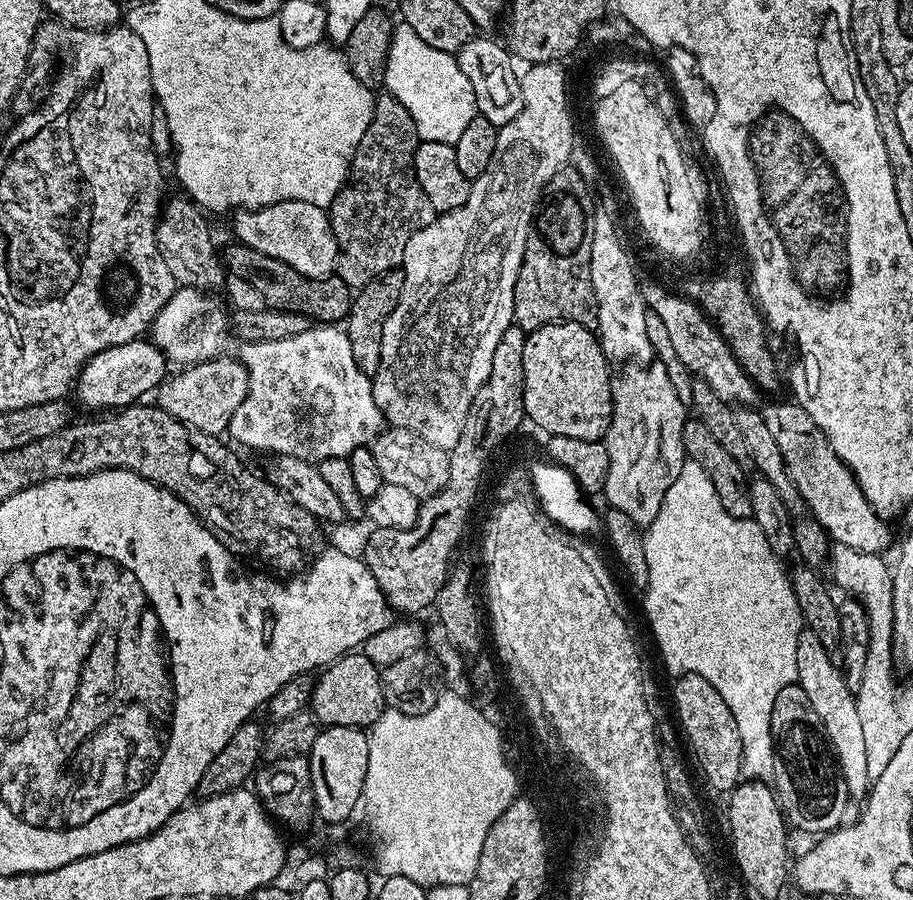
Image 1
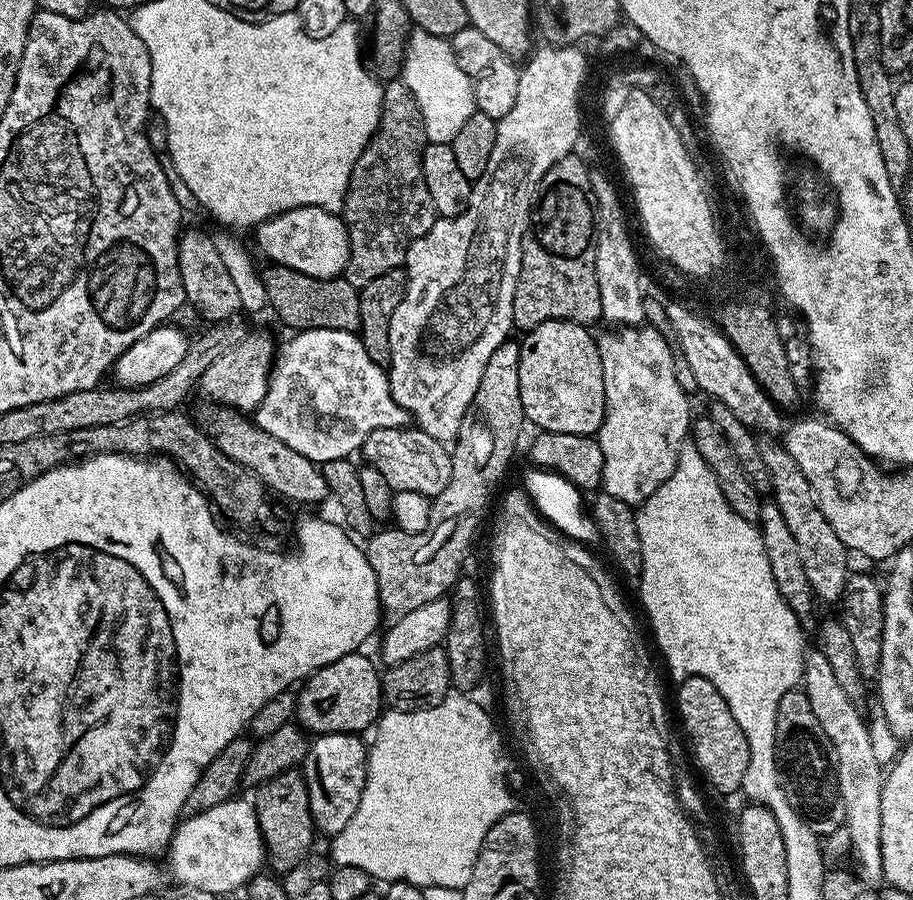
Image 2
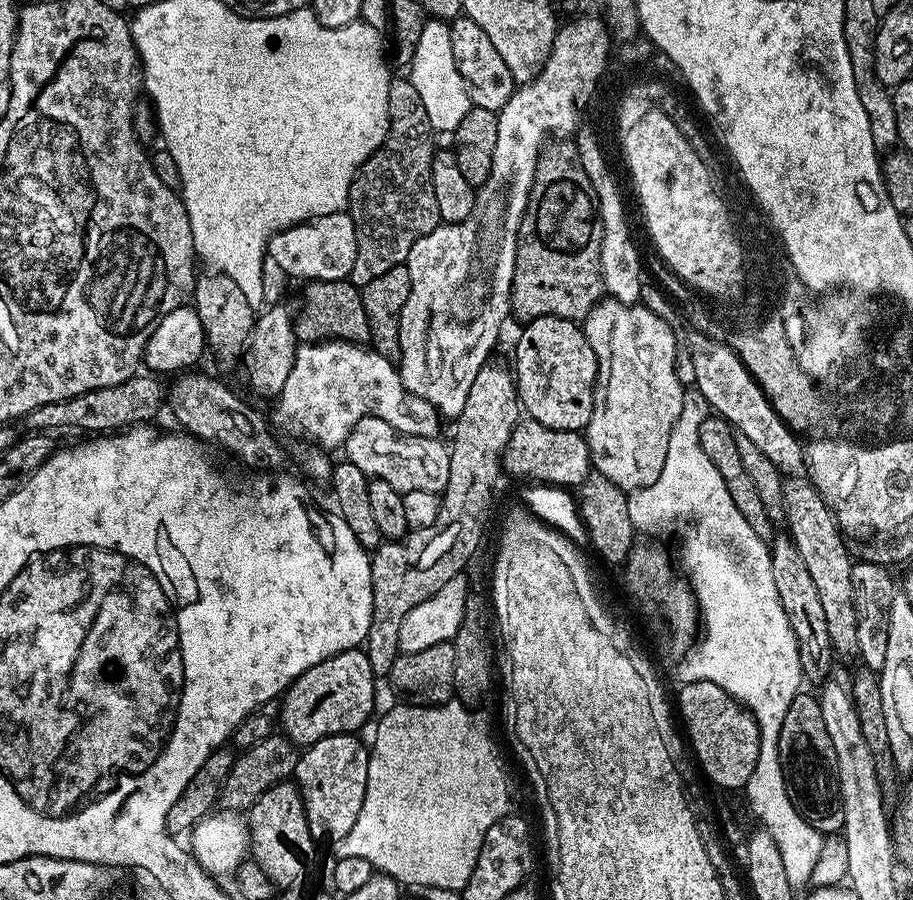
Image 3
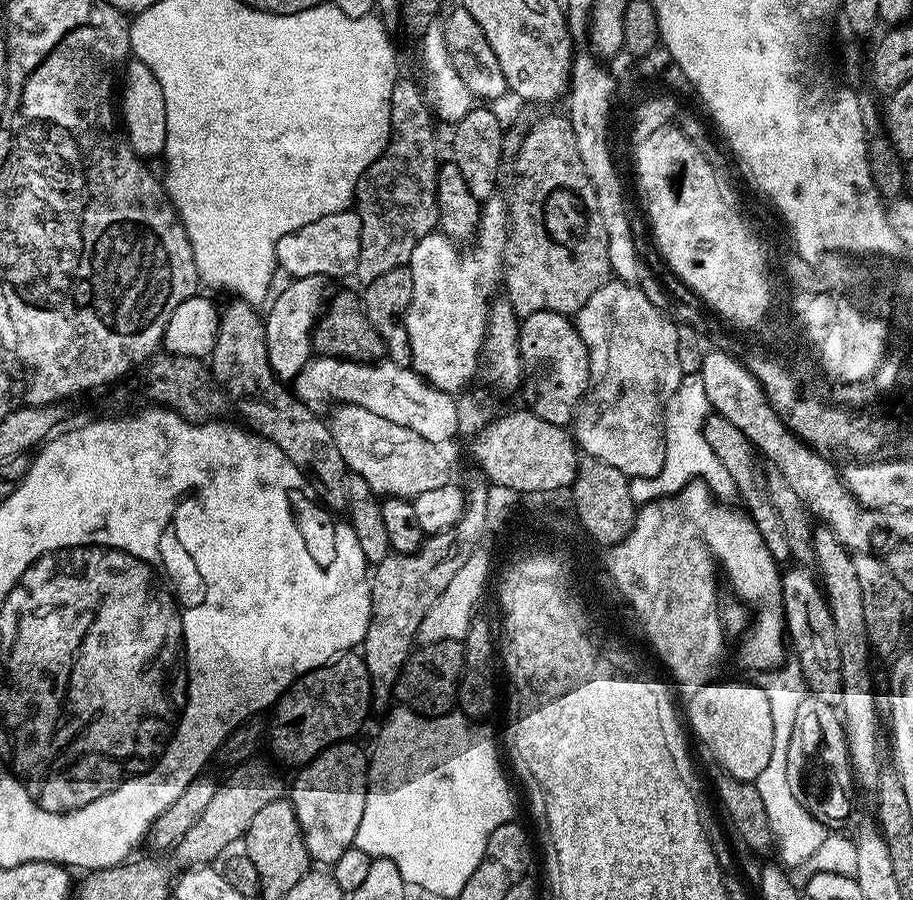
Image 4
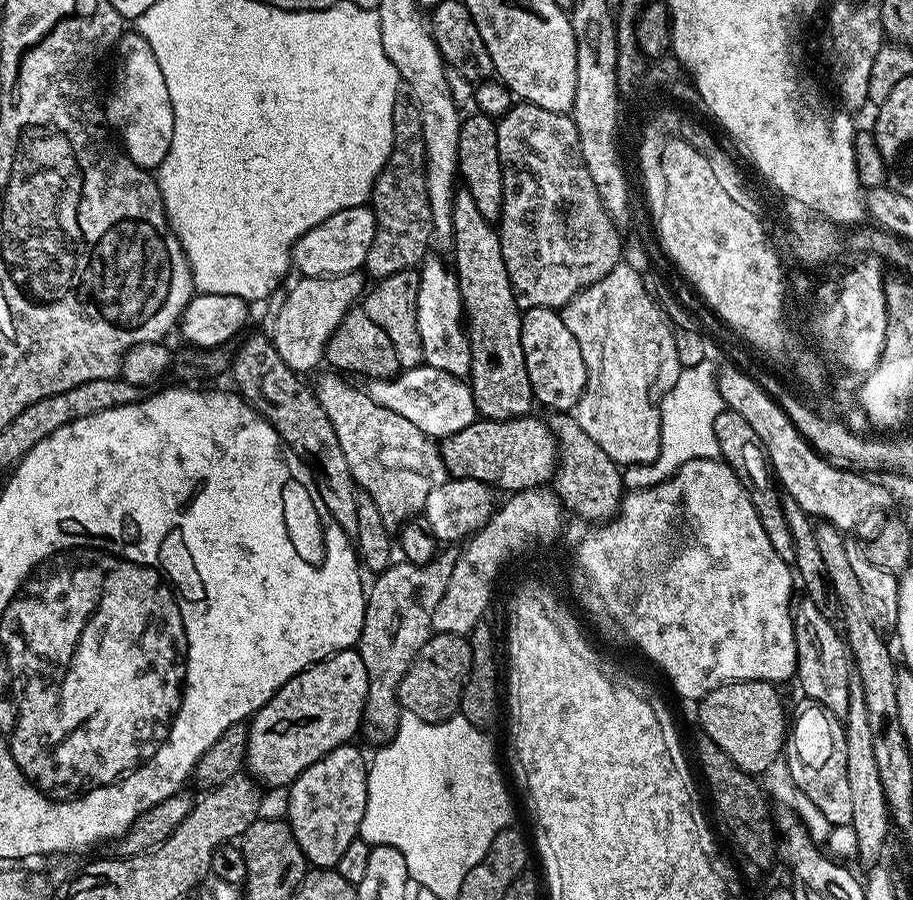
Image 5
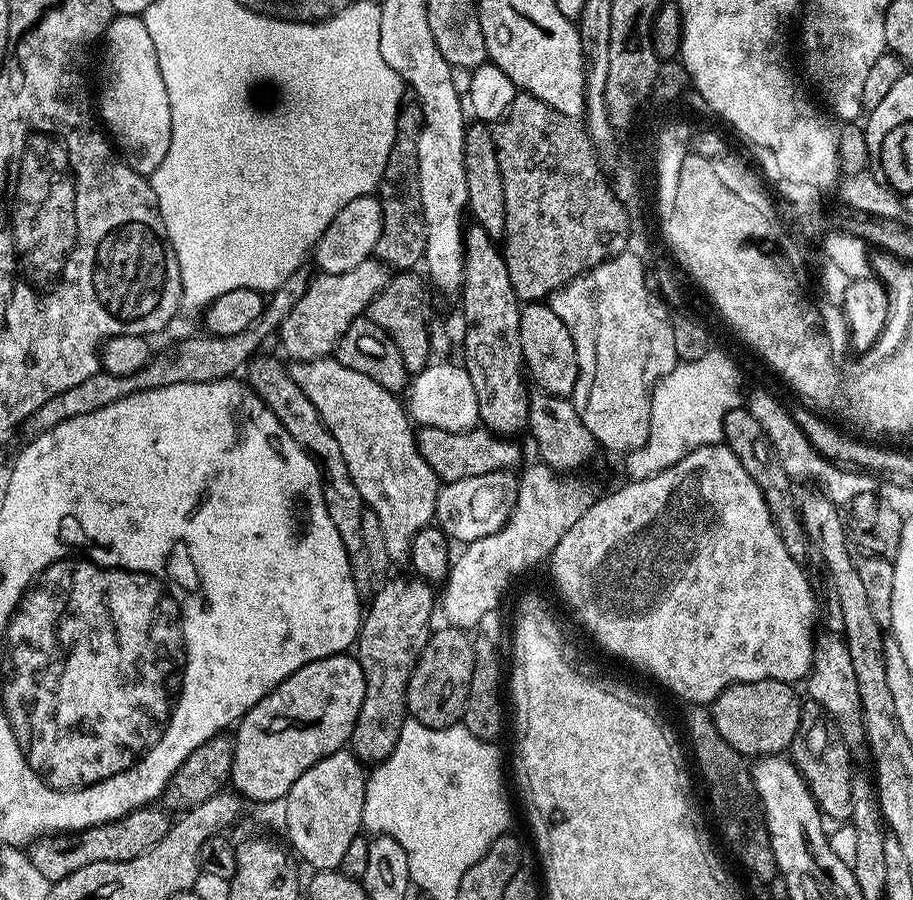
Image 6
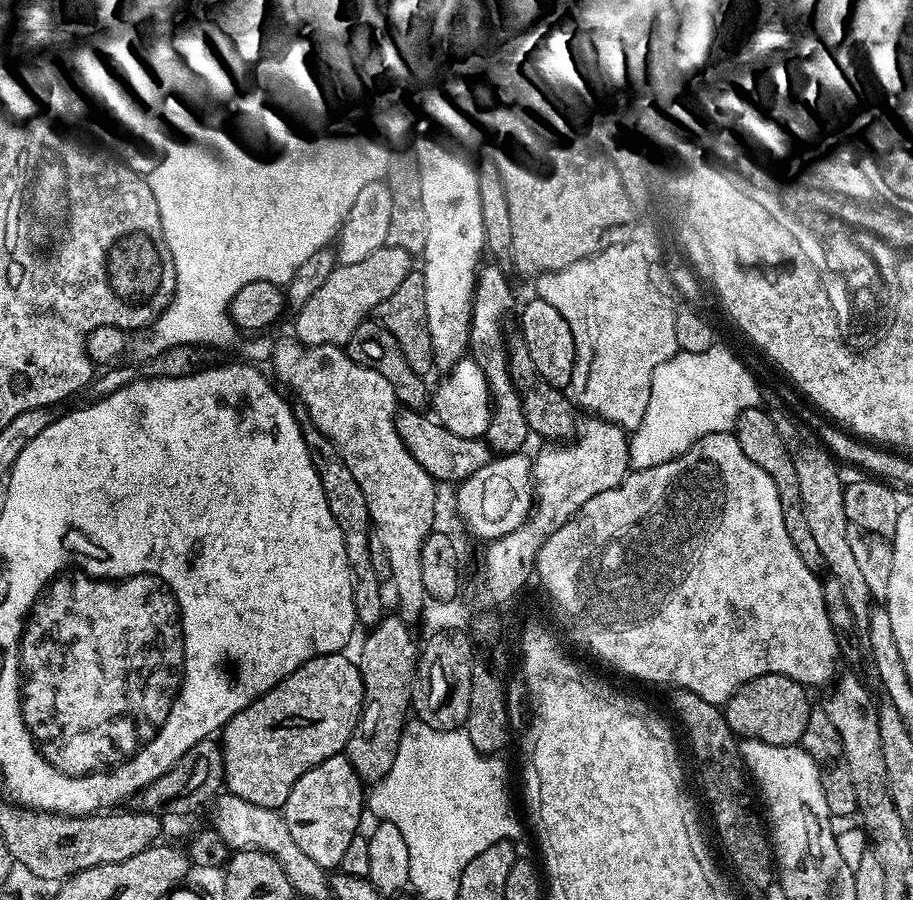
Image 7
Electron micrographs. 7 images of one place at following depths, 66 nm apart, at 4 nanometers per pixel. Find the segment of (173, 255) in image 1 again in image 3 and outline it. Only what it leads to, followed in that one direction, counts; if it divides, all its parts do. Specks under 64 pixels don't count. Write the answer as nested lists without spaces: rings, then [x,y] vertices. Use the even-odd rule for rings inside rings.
[[[215,270],[205,271],[197,275],[195,287],[190,297],[194,305],[206,337],[207,347],[224,364],[232,364],[241,359],[246,351],[248,336],[252,332],[252,327],[256,325],[258,315],[257,309],[246,302],[246,294],[242,294],[242,289],[234,278],[230,278],[224,272]]]

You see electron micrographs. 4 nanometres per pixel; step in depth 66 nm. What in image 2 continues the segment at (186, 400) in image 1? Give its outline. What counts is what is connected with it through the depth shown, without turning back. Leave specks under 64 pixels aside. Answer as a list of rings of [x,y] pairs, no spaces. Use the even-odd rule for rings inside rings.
[[[253,331],[238,346],[226,350],[210,367],[202,374],[198,383],[198,392],[206,399],[212,400],[217,405],[226,408],[235,408],[237,412],[245,414],[255,413],[256,408],[266,398],[268,378],[274,367],[274,348],[272,352],[272,340],[264,332]]]

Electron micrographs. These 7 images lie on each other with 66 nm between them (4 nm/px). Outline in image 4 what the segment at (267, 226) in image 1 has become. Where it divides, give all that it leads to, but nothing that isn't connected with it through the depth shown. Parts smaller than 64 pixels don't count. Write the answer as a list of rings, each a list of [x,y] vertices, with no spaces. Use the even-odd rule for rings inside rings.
[[[349,210],[338,214],[326,214],[310,226],[302,226],[297,232],[284,236],[276,247],[276,263],[279,271],[289,272],[289,277],[297,276],[344,276],[355,273],[358,250],[362,246],[362,218],[359,212]]]

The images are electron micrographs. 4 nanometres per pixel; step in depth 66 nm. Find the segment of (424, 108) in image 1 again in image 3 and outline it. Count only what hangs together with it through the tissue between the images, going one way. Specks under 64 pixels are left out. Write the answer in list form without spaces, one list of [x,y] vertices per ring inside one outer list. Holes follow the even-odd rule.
[[[425,19],[410,71],[412,85],[422,98],[422,106],[426,106],[426,114],[430,118],[433,133],[455,133],[458,122],[462,122],[462,118],[465,118],[471,108],[471,100],[468,84],[458,70],[454,50],[450,47],[450,27],[445,21]]]

